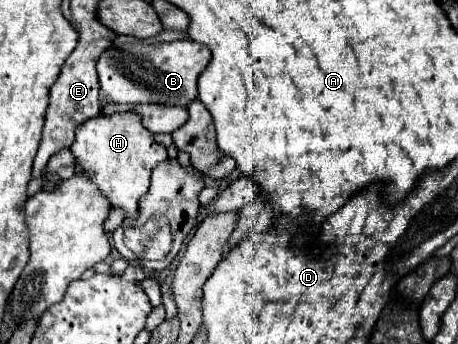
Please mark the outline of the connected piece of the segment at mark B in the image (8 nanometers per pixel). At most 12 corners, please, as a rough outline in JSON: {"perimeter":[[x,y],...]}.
{"perimeter":[[125,43],[97,63],[101,101],[187,107],[211,51]]}

